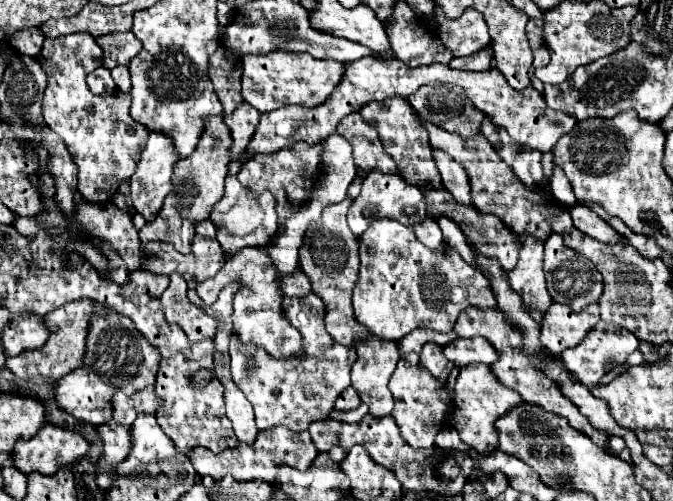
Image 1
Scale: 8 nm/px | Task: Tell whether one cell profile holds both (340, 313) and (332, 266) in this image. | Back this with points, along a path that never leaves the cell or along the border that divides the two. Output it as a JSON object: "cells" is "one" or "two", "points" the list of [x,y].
{"cells":"one","points":[[342,306],[322,290]]}

